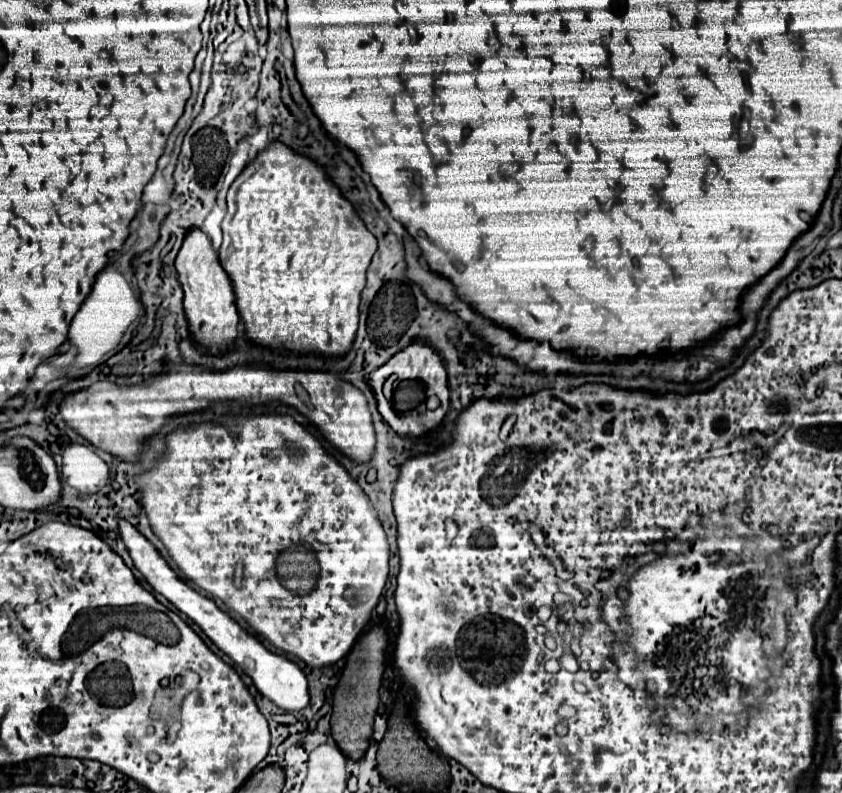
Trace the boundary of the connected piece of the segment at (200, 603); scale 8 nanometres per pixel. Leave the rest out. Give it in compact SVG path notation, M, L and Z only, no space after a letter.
M119 520L119 532L121 538L133 558L135 568L145 576L145 580L151 584L151 588L159 594L163 594L179 612L183 612L187 618L191 618L205 634L207 638L221 650L225 652L257 686L257 690L267 696L273 704L277 704L281 710L285 712L293 712L293 710L303 710L309 704L309 690L307 690L307 678L303 674L303 670L291 662L285 656L273 654L269 652L253 634L249 634L245 628L241 628L229 614L225 614L211 598L199 594L197 590L193 590L191 586L187 586L171 568L169 564L163 560L163 556L155 550L155 546L143 536L139 534L127 520Z

